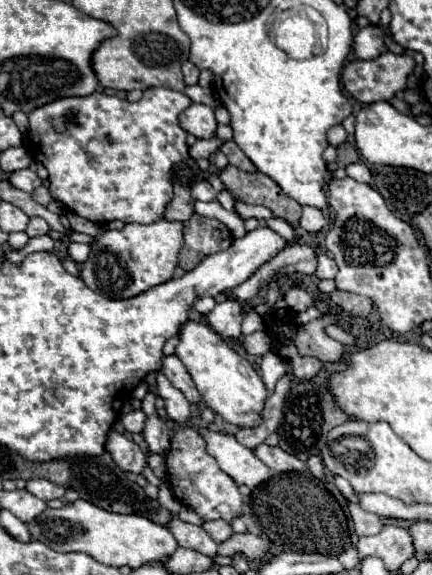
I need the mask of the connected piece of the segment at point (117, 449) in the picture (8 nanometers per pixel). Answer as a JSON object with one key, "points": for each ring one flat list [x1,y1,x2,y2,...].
{"points":[[117,431,109,433,107,439,107,451,111,453,113,461,123,469,123,471,131,471,131,473,141,473,145,467,145,455,139,447,139,455,137,455,137,443]]}

